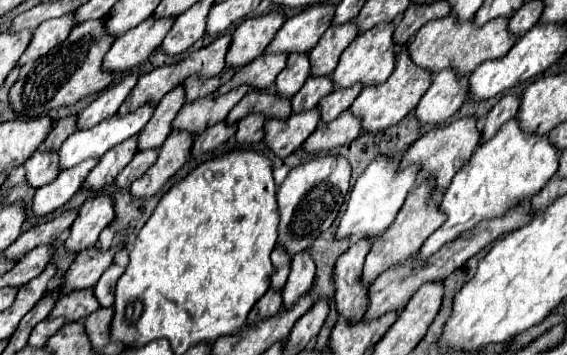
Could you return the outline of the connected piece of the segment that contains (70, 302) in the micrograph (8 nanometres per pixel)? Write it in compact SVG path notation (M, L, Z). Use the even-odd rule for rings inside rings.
M86 288L80 292L60 296L48 318L64 318L66 322L76 322L76 320L82 320L88 314L96 312L98 308L100 308L100 304L96 302L94 290Z

